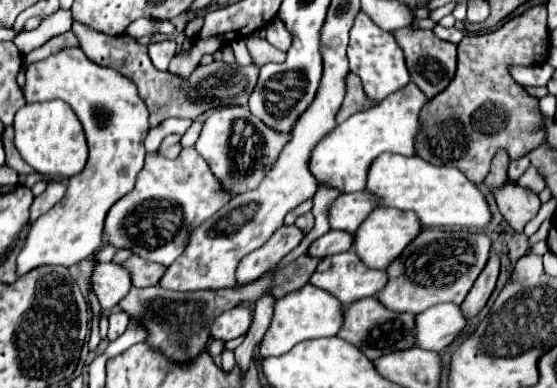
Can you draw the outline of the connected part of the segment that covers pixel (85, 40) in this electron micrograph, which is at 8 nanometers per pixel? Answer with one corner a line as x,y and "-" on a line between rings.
73,23
73,33
77,35
83,53
97,65
101,67
111,67
117,73
125,75
137,85
139,97
145,101
149,109
149,123
151,127
161,125
169,117
187,117
187,119
197,119
201,113
213,107
227,107
227,105
247,105
257,77
259,77
259,67
257,65
247,65
241,67
237,63
223,63
223,61
213,61
209,65
199,65
187,81
183,81
177,75
163,73
153,67
147,47
139,45
135,39
119,35
119,37
109,37
101,35
99,31
89,31
89,27
81,27
81,23

